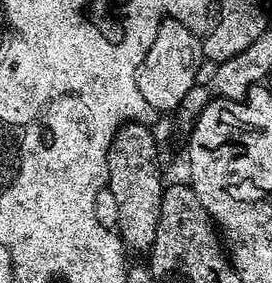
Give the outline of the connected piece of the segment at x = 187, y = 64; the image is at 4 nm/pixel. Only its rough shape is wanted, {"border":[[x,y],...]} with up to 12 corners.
{"border":[[165,18],[136,68],[138,94],[175,113],[198,83],[202,40]]}

